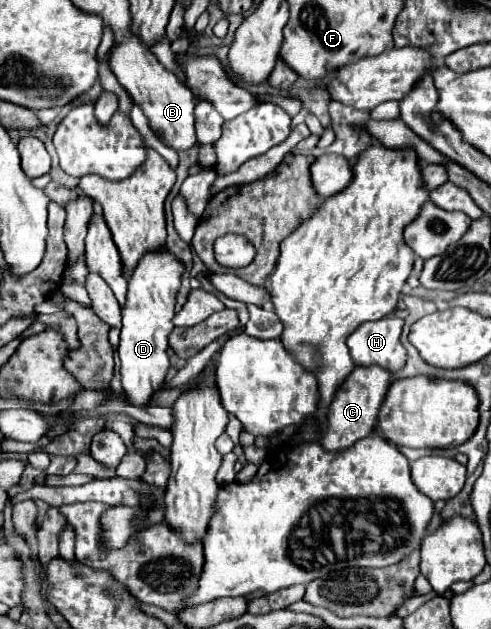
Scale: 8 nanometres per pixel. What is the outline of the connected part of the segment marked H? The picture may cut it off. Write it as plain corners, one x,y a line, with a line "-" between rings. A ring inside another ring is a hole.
395,316
361,324
347,338
347,346
353,362
359,366
377,364
393,374
401,370
407,360
407,352
399,342
401,326
403,320

